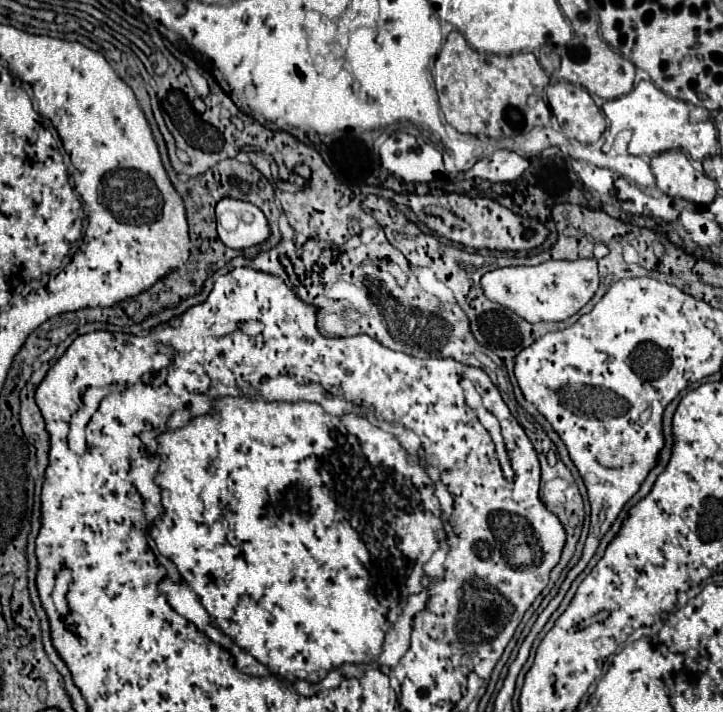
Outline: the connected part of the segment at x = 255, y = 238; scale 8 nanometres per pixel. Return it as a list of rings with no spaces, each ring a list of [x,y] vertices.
[[[221,199],[215,207],[217,233],[221,241],[231,249],[249,249],[269,239],[271,227],[267,217],[253,203],[239,199]]]

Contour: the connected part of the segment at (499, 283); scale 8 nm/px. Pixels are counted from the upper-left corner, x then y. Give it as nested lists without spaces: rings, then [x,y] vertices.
[[[595,257],[575,259],[575,261],[549,259],[545,263],[531,267],[499,267],[487,271],[481,277],[481,287],[491,301],[511,309],[529,323],[563,321],[569,319],[573,313],[577,313],[595,295],[599,287],[597,259]]]

